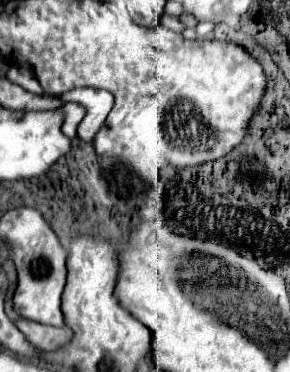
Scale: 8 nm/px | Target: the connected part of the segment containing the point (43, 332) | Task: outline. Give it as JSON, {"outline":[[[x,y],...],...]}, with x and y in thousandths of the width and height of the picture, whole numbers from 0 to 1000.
{"outline":[[[66,858],[59,879],[100,917],[114,917],[121,933],[155,944],[190,944],[203,933],[224,933],[252,906],[252,890],[231,874],[183,879],[183,874],[141,874],[100,858]]]}

